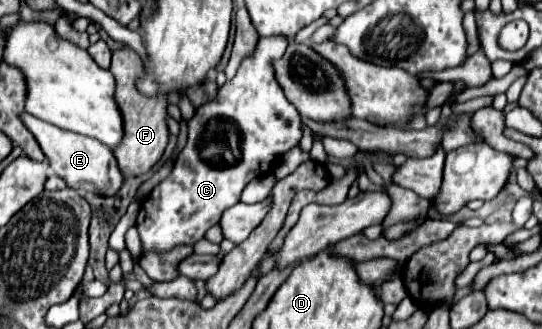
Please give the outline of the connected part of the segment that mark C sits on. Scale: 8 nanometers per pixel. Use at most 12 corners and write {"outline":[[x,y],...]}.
{"outline":[[279,37],[199,107],[135,223],[145,251],[195,245],[299,145]]}

